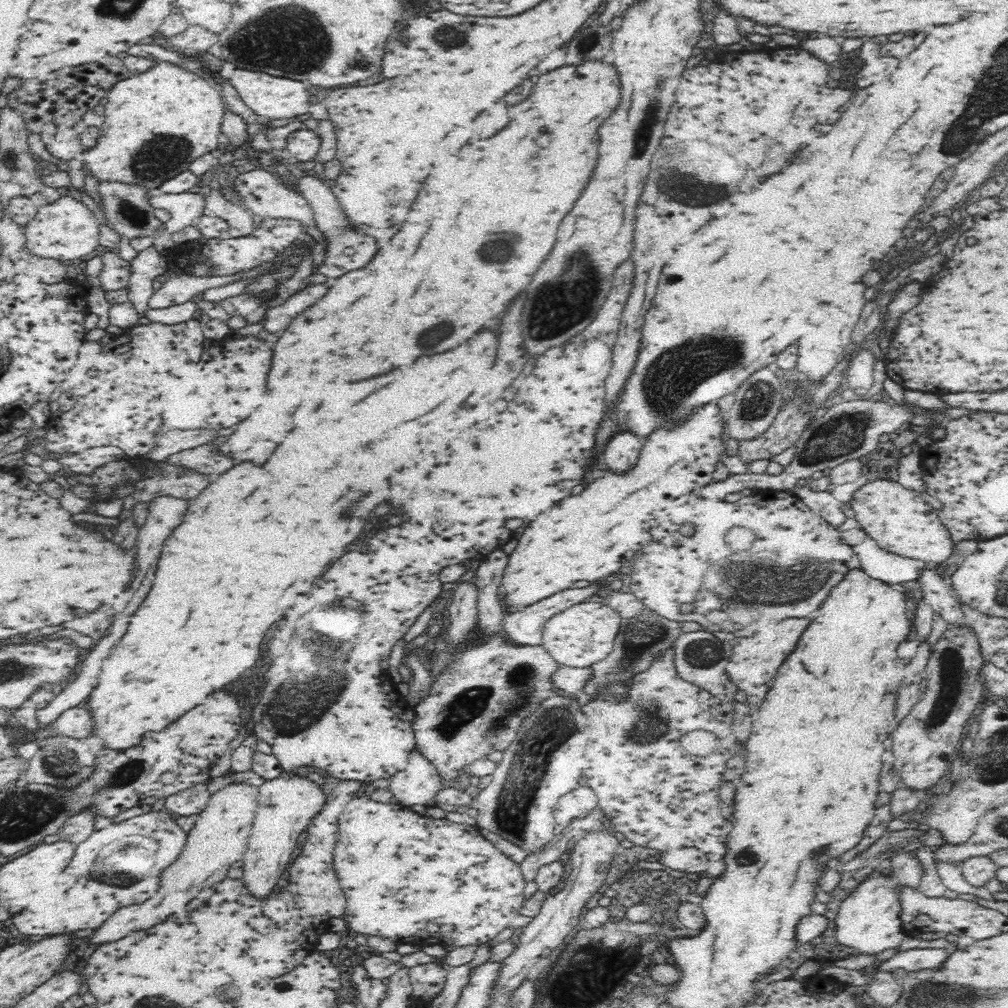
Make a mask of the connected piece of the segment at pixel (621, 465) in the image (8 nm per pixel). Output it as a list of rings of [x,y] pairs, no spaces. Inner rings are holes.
[[[618,432],[618,436],[612,436],[608,444],[604,444],[608,452],[602,454],[602,460],[610,470],[624,472],[638,460],[642,444],[642,438],[632,432]]]

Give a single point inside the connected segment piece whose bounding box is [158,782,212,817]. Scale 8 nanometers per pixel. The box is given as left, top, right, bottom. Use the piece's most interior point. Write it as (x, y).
(191, 801)

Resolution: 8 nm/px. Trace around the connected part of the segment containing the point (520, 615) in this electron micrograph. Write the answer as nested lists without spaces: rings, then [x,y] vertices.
[[[590,584],[586,588],[568,588],[568,590],[562,590],[558,594],[543,598],[522,609],[513,610],[503,618],[502,635],[512,645],[541,645],[542,632],[538,632],[538,630],[543,630],[547,620],[572,605],[596,598],[598,596],[596,592],[598,592],[598,588],[594,584]]]

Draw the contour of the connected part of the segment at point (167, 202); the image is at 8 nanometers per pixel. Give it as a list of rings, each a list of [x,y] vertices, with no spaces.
[[[194,188],[188,193],[152,192],[151,205],[165,216],[163,228],[176,230],[179,227],[192,225],[203,214],[205,208],[205,192]]]

